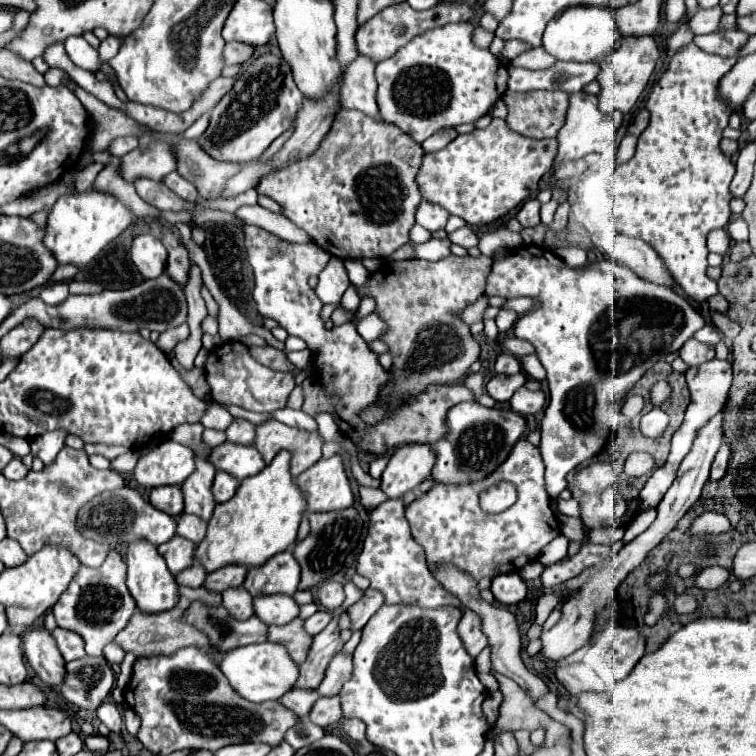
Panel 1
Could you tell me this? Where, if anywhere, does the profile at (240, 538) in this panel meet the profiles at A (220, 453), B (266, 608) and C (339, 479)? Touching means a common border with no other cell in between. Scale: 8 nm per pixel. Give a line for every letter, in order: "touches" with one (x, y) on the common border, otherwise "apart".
A: touches (254, 474)
B: apart
C: touches (303, 494)

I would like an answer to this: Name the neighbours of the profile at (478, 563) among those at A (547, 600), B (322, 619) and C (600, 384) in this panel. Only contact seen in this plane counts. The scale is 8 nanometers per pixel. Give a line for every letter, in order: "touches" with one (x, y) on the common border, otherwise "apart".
A: apart
B: apart
C: touches (543, 473)

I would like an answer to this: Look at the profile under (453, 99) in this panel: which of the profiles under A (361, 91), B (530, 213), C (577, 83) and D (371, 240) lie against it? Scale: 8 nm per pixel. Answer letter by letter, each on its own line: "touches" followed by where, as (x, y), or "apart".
A: touches (376, 91)
B: apart
C: touches (507, 78)
D: touches (401, 130)

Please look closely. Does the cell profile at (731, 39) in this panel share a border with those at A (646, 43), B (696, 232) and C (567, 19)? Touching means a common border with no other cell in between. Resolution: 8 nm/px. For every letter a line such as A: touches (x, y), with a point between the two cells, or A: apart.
A: apart
B: touches (712, 53)
C: apart

